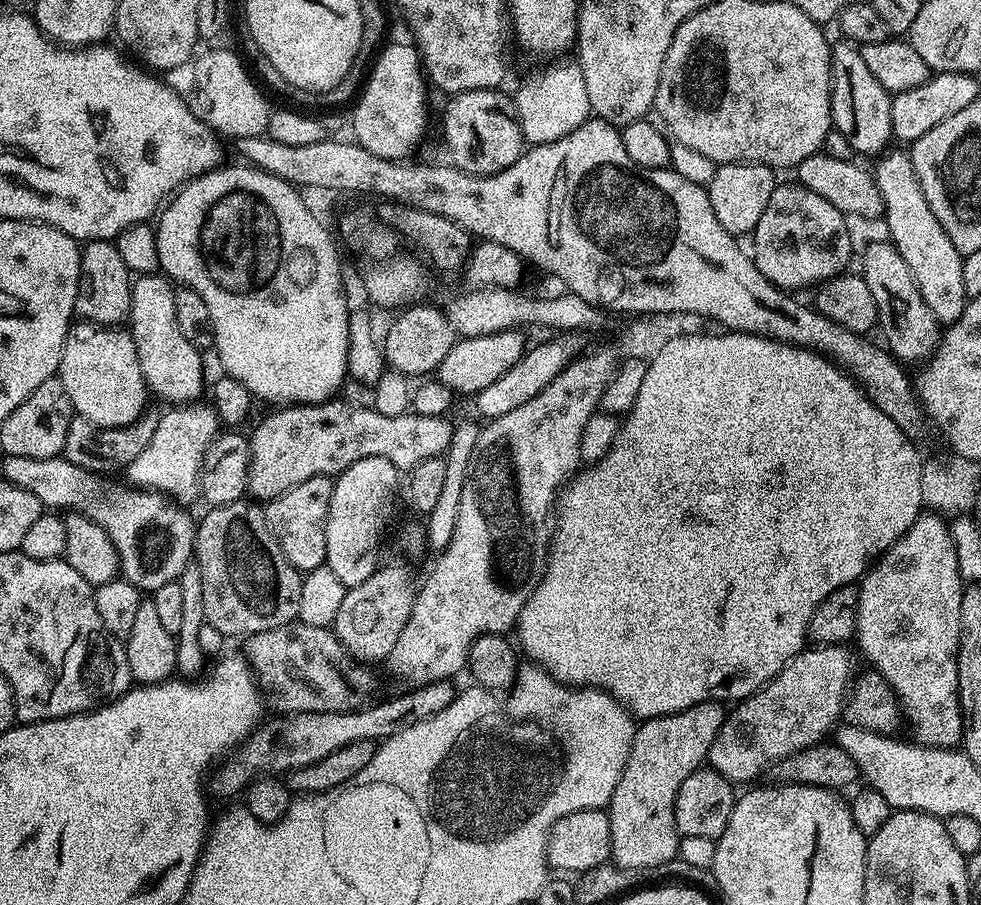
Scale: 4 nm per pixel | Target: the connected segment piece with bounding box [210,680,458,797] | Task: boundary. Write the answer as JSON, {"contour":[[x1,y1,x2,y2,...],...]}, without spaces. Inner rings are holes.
{"contour":[[435,680,412,686,407,689,409,692,401,696,392,696,389,700,377,699,351,712,289,712,273,715,273,720,265,719,248,740,215,765,210,776,211,795,236,796,239,792,241,795,249,784,262,776,283,777,302,766,310,766,326,758,326,754,334,750,342,750,342,746,350,746,350,742,386,741,410,726,418,726,418,722,426,722,426,718,438,714,438,710,446,710,446,706,450,706,458,695,458,688,454,685,452,680]]}

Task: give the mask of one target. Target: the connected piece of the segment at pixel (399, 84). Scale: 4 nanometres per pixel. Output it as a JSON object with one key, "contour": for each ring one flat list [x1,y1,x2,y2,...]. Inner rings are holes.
{"contour":[[411,43,387,44,379,49,380,57,373,68,371,65,366,83,355,101,351,135,355,143,370,150,370,154,378,154,378,158,404,160,411,157,408,155,419,146,428,128,430,84,420,53]]}

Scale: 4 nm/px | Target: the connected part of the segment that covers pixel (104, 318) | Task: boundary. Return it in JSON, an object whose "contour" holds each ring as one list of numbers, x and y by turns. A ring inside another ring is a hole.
{"contour":[[87,241,80,254,80,285,75,315,81,321,97,326,123,325,132,315,130,298,133,279,133,273,128,271,126,262,122,262,122,254,118,254,113,241]]}

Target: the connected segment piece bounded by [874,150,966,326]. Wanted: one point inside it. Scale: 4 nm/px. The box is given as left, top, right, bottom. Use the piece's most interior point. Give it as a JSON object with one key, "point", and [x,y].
{"point":[935,264]}

